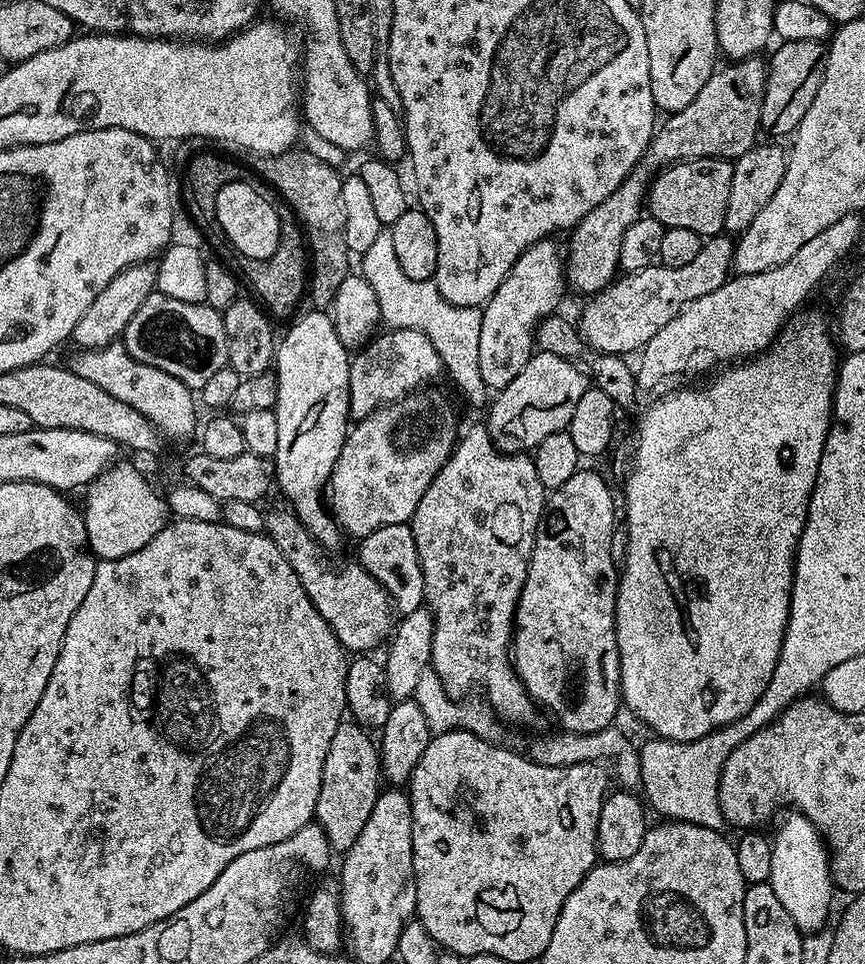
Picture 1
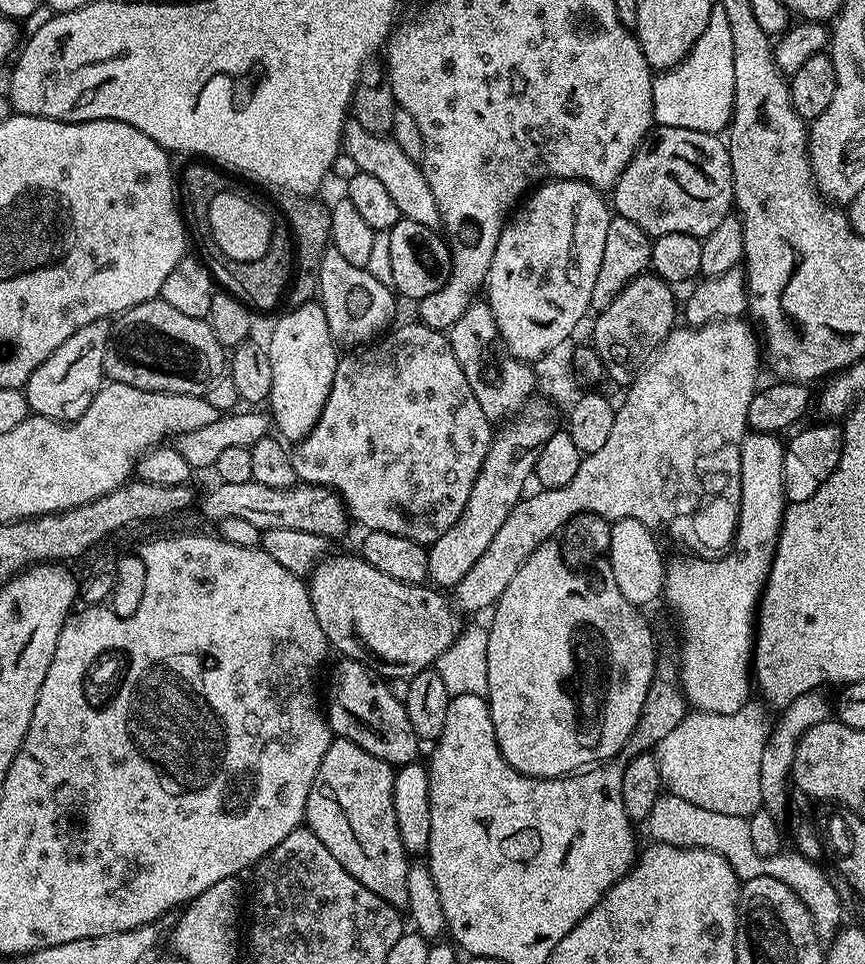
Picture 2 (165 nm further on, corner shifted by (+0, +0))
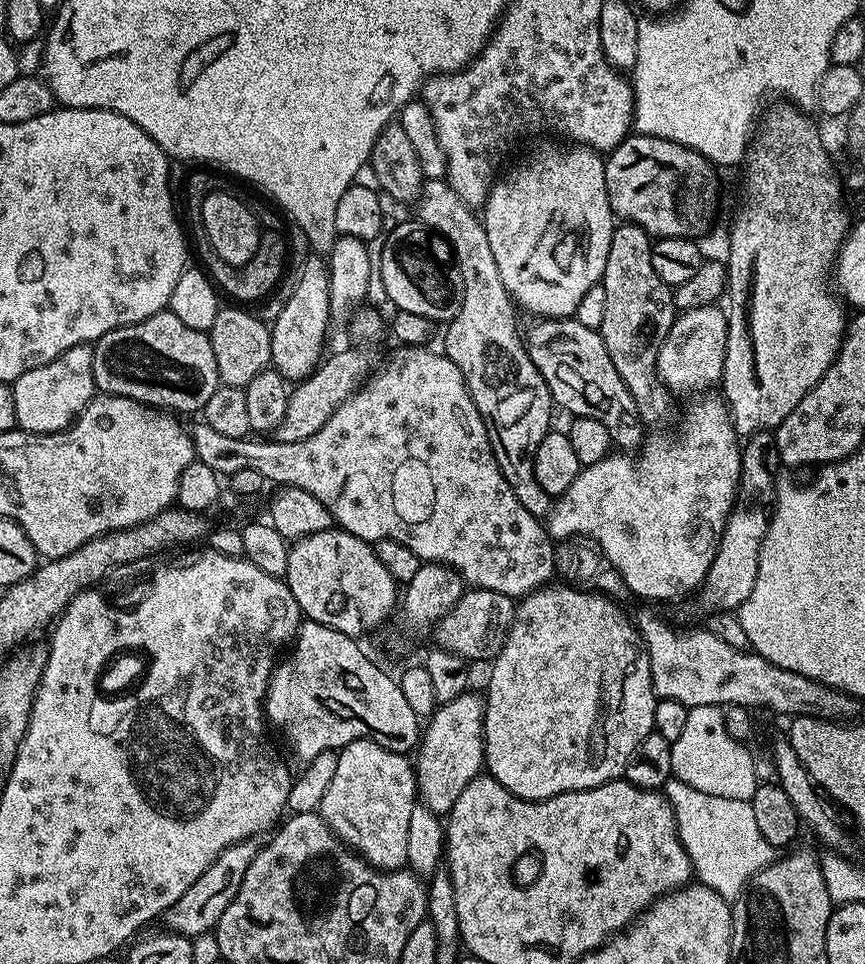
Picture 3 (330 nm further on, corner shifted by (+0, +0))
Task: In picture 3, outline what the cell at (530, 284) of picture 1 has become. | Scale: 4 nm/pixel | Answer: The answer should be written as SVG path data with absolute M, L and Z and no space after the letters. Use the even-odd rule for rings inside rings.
M569 143L564 147L568 148L548 148L545 152L536 152L525 164L518 165L513 172L508 172L505 176L503 173L493 183L491 190L488 191L488 201L486 201L482 209L486 239L490 241L490 250L494 254L495 264L498 265L498 274L502 274L502 286L506 286L506 290L512 296L512 302L517 309L524 311L525 308L526 311L533 312L531 314L533 317L547 318L549 320L563 320L575 317L578 302L582 302L585 294L601 283L614 229L614 213L606 194L605 157L599 152L585 148L583 144Z

